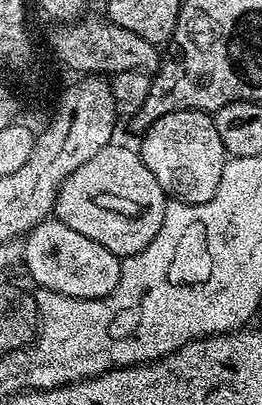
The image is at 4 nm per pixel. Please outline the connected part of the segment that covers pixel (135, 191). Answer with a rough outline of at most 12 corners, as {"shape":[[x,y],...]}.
{"shape":[[112,143],[64,179],[54,216],[122,259],[169,197]]}

